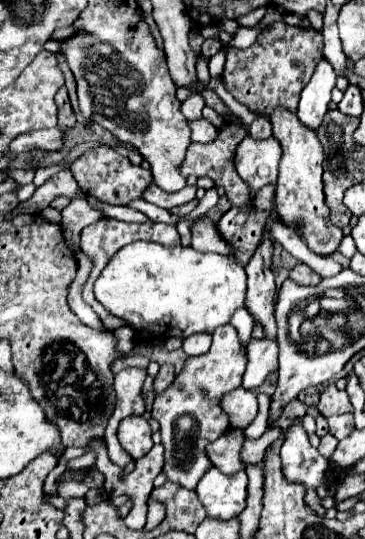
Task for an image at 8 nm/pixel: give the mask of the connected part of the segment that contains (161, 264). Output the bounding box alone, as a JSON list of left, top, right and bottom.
[94,241,246,339]

